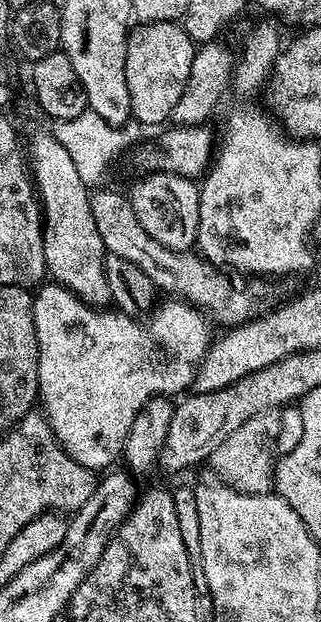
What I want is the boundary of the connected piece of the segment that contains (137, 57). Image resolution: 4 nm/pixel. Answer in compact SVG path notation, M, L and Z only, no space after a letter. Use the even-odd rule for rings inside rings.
M140 22L129 31L126 86L130 86L132 116L141 124L160 124L171 117L178 98L182 98L182 90L186 90L186 78L190 78L190 66L196 57L196 49L197 45L180 22Z

